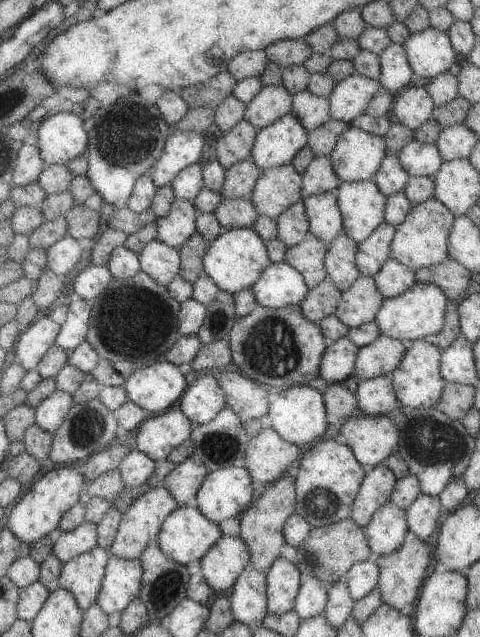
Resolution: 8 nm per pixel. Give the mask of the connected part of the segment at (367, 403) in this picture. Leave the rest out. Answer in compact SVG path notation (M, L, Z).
M380 375L367 381L358 381L354 396L357 408L364 415L384 415L394 408L399 408L389 375Z

